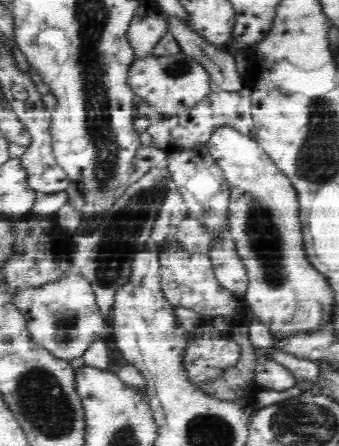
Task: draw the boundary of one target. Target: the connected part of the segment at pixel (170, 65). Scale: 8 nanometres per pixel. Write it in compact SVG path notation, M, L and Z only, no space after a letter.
M183 52L175 54L175 56L153 57L147 61L135 60L130 68L129 83L136 94L148 101L152 107L165 110L166 114L173 114L173 116L195 106L213 88L208 70Z

